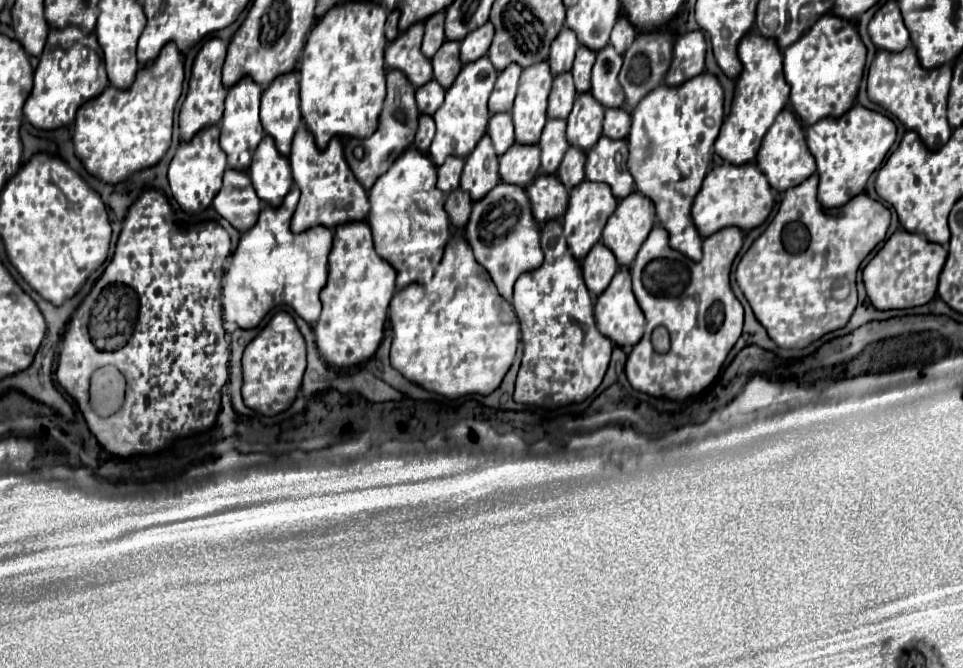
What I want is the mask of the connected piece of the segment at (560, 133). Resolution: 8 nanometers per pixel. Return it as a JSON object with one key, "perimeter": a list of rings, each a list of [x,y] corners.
{"perimeter":[[[550,118],[542,130],[542,138],[540,138],[538,146],[542,150],[542,172],[556,174],[556,170],[570,146],[566,140],[566,120]]]}

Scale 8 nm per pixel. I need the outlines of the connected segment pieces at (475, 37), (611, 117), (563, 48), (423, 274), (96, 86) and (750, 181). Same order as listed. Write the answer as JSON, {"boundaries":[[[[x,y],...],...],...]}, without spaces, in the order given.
{"boundaries":[[[[486,22],[484,26],[480,26],[474,32],[470,32],[462,40],[462,50],[460,50],[462,64],[474,62],[474,60],[486,56],[488,48],[490,48],[490,42],[492,42],[492,36],[494,36],[494,26],[490,22]]],[[[608,108],[604,118],[604,136],[624,140],[630,130],[630,114],[624,108]]],[[[564,28],[560,32],[560,36],[552,42],[552,50],[550,50],[550,58],[548,58],[548,64],[550,64],[550,70],[554,76],[568,72],[572,68],[578,46],[580,44],[576,40],[576,34],[572,30]]],[[[408,148],[392,168],[382,174],[370,190],[370,214],[368,226],[374,236],[374,248],[382,260],[386,260],[396,270],[396,290],[406,288],[408,284],[424,284],[432,278],[436,266],[442,260],[446,242],[450,240],[450,220],[444,210],[444,192],[436,188],[436,166],[432,160],[416,148]]],[[[76,26],[50,30],[48,42],[34,72],[34,88],[24,104],[26,120],[38,130],[56,130],[76,118],[76,110],[88,100],[100,96],[108,86],[102,50],[94,34],[84,34]]],[[[752,162],[734,166],[722,164],[712,168],[702,184],[702,190],[692,204],[692,222],[702,238],[712,236],[720,228],[736,226],[740,230],[752,230],[760,226],[774,208],[774,195],[766,176]]]]}

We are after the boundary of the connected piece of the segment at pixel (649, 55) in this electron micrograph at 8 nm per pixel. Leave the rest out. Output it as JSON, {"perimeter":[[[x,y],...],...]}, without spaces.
{"perimeter":[[[644,32],[638,34],[634,44],[624,54],[624,66],[620,70],[620,84],[626,94],[626,108],[632,110],[650,90],[664,82],[664,74],[668,72],[672,62],[672,36],[668,32]]]}

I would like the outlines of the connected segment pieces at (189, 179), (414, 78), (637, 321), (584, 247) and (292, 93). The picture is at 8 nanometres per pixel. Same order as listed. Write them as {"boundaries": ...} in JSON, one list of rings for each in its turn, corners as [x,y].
{"boundaries":[[[[218,126],[204,128],[190,142],[182,142],[170,162],[170,170],[168,170],[170,190],[186,214],[196,214],[206,210],[212,204],[212,198],[222,188],[222,176],[228,166],[226,166],[224,150],[218,144],[218,138],[220,138]]],[[[418,22],[386,48],[386,66],[404,72],[414,88],[420,88],[420,84],[428,84],[428,80],[432,80],[432,64],[420,50],[422,36],[424,24]]],[[[620,268],[616,272],[616,276],[612,278],[610,286],[598,296],[596,300],[596,306],[594,306],[594,316],[596,316],[596,326],[598,330],[610,338],[616,346],[620,348],[626,348],[626,346],[636,346],[644,334],[644,326],[646,326],[646,320],[644,320],[644,314],[634,298],[634,292],[632,292],[632,284],[630,284],[630,272],[628,268]]],[[[584,180],[570,192],[568,210],[564,216],[564,234],[566,234],[568,248],[576,260],[582,260],[590,252],[590,248],[600,240],[606,220],[616,210],[616,206],[618,206],[618,200],[612,196],[612,190],[608,188],[608,184]]],[[[294,72],[278,76],[262,94],[260,118],[266,134],[276,142],[282,156],[290,154],[290,144],[296,130],[302,124],[300,98],[298,98],[298,76]]]]}

